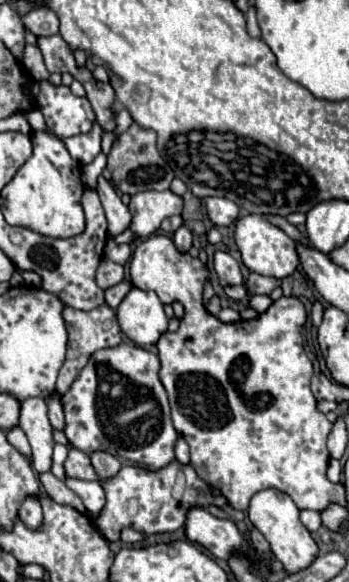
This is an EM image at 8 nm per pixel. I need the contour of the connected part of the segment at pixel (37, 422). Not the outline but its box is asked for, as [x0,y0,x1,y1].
[19,397,53,473]

